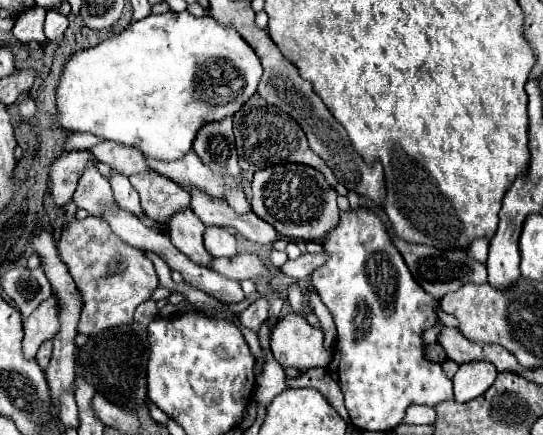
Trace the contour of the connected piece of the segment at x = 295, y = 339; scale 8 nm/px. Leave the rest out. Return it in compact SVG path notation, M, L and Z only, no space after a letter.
M297 312L287 314L275 324L271 334L271 352L283 368L325 368L331 362L331 352L323 348L323 330L311 326Z

